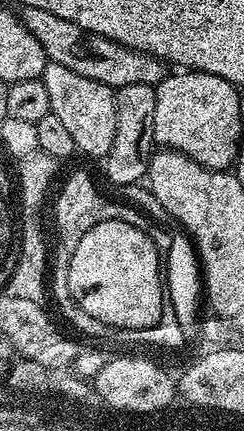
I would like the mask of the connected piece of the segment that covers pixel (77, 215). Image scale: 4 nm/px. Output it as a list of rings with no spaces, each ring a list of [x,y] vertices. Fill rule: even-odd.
[[[88,174],[70,175],[65,180],[60,195],[56,198],[56,238],[60,243],[56,248],[54,246],[55,253],[60,256],[70,256],[74,252],[74,248],[78,248],[82,236],[86,236],[86,232],[90,232],[90,228],[94,228],[94,224],[102,224],[106,220],[122,220],[126,224],[134,224],[148,237],[150,244],[154,244],[158,256],[162,260],[166,258],[167,252],[170,250],[172,234],[164,231],[158,223],[143,218],[134,207],[123,206],[120,202],[111,202],[106,195],[99,194]]]

